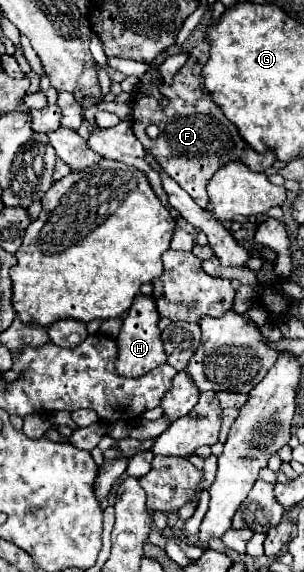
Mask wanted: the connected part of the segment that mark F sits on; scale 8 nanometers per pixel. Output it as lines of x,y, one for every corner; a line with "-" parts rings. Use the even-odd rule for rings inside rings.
203,41
189,53
187,63
175,73
173,87
161,87
161,95
169,99
169,105
163,107
157,99
133,93
133,133
143,143
143,147
157,159
161,169
185,189
199,207
207,207
207,181
211,175
225,165
227,161
243,161
251,171
265,171
275,163
273,153
257,153
253,151
239,135
235,125
223,115
223,111
209,99
201,85
201,71
209,59
209,43
-
149,125
159,127
159,135
149,139
145,129

